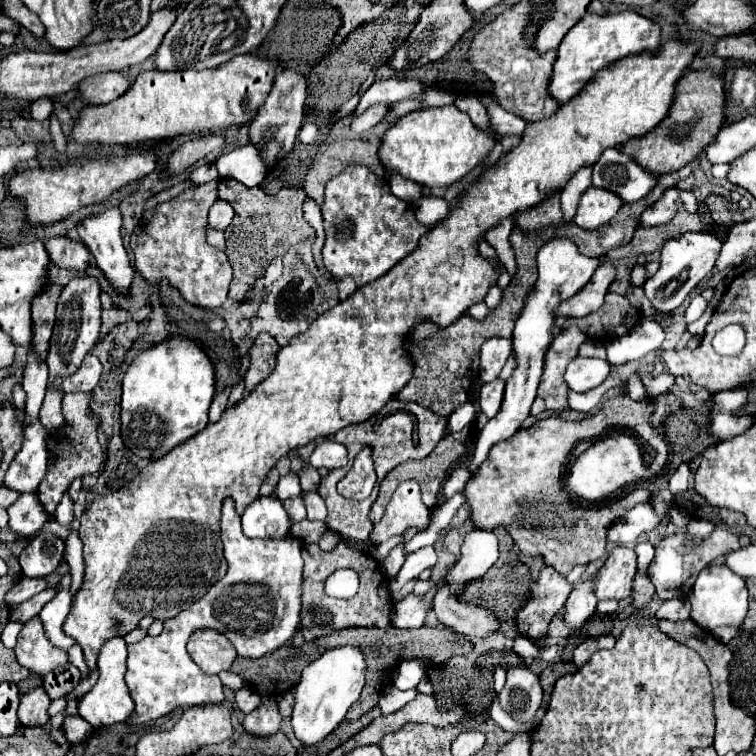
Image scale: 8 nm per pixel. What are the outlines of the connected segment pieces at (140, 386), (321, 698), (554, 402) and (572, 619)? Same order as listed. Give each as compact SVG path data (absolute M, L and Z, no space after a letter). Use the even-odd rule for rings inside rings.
M167 337L157 343L153 349L143 351L127 369L123 379L121 395L121 437L123 443L139 457L159 459L169 453L179 443L187 441L195 433L207 427L209 423L209 405L215 395L215 377L213 365L207 355L189 339Z
M343 646L327 649L321 657L311 661L303 673L299 685L293 689L293 731L303 745L315 745L323 741L343 719L347 709L359 699L365 685L365 661L355 650Z
M565 329L561 331L549 345L545 353L543 375L539 381L537 397L531 407L531 415L539 415L543 411L567 411L569 387L563 379L567 365L575 359L579 345L585 341L585 333L581 329Z
M591 581L577 583L565 603L563 623L567 625L569 631L579 631L595 613L595 607L597 607L597 597L593 597L593 583Z

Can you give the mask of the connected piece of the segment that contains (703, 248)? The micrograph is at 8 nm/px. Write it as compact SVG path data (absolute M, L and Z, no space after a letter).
M687 231L675 239L667 239L665 245L661 247L659 271L643 285L645 297L657 311L671 313L711 273L719 251L721 251L721 241L705 231Z

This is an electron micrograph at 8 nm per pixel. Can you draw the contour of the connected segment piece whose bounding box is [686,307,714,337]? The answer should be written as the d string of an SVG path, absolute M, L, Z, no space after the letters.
M709 307L697 321L686 326L688 332L694 336L703 336L705 327L707 323L709 323L711 317L713 316L713 313L714 310Z

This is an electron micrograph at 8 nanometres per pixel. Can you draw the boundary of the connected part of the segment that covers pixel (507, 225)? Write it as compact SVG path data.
M507 217L507 219L503 219L499 225L495 225L493 229L490 229L484 235L486 241L497 249L497 255L505 263L505 267L509 269L509 275L515 273L515 255L513 255L511 245L509 245L511 229L513 229L513 219Z

